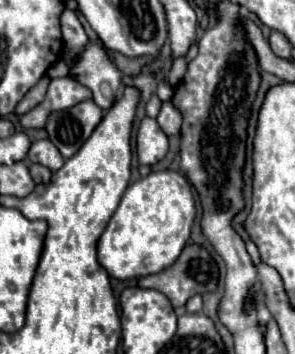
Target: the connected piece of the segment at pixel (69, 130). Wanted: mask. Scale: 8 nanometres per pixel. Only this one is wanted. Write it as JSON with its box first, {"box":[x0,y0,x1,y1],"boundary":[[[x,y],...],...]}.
{"box":[45,100,103,158],"boundary":[[[83,100],[73,108],[51,112],[45,130],[63,158],[71,158],[85,144],[101,118],[103,110],[93,100]]]}

